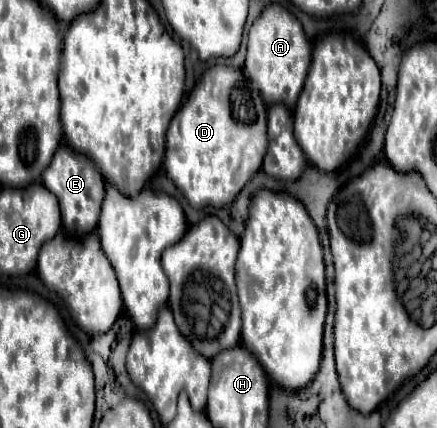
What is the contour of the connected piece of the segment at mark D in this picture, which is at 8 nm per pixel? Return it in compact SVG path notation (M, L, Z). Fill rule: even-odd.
M224 65L210 67L170 121L164 169L192 207L224 207L232 203L238 191L262 165L268 137L264 102L257 91L250 93L252 103L262 103L256 121L252 125L238 125L232 119L230 91L240 85L242 79L242 69Z

